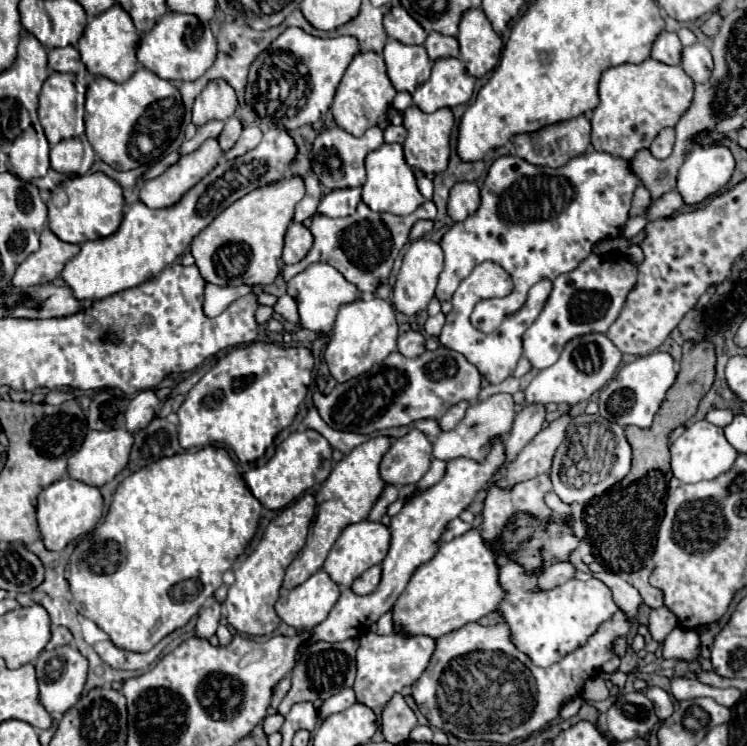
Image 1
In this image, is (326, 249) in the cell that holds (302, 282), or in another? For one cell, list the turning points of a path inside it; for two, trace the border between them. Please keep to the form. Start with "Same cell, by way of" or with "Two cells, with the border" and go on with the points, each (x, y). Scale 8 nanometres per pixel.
Two cells, with the border (286, 282), (313, 263), (328, 263), (335, 267), (349, 283), (357, 287), (360, 294)

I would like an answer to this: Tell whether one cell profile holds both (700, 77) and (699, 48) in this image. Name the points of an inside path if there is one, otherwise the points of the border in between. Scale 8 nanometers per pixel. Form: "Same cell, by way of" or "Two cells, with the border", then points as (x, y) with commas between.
Same cell, by way of (697, 64)

